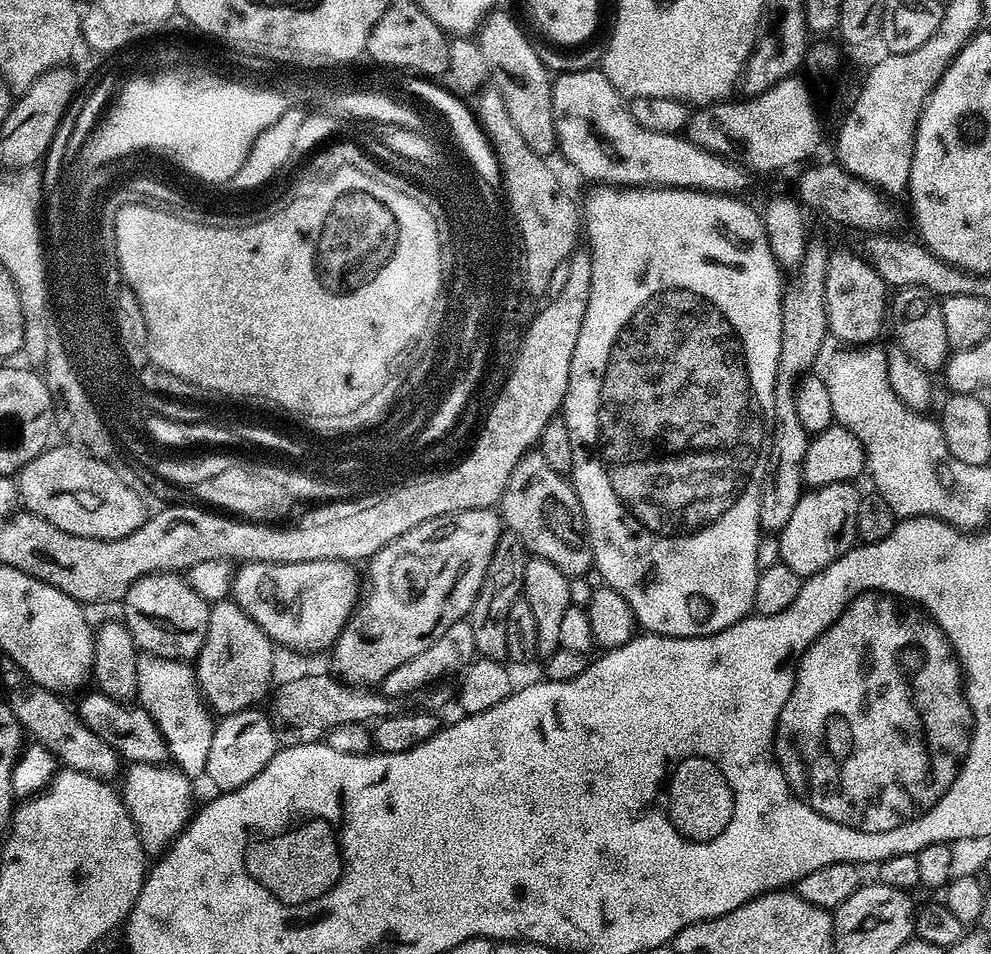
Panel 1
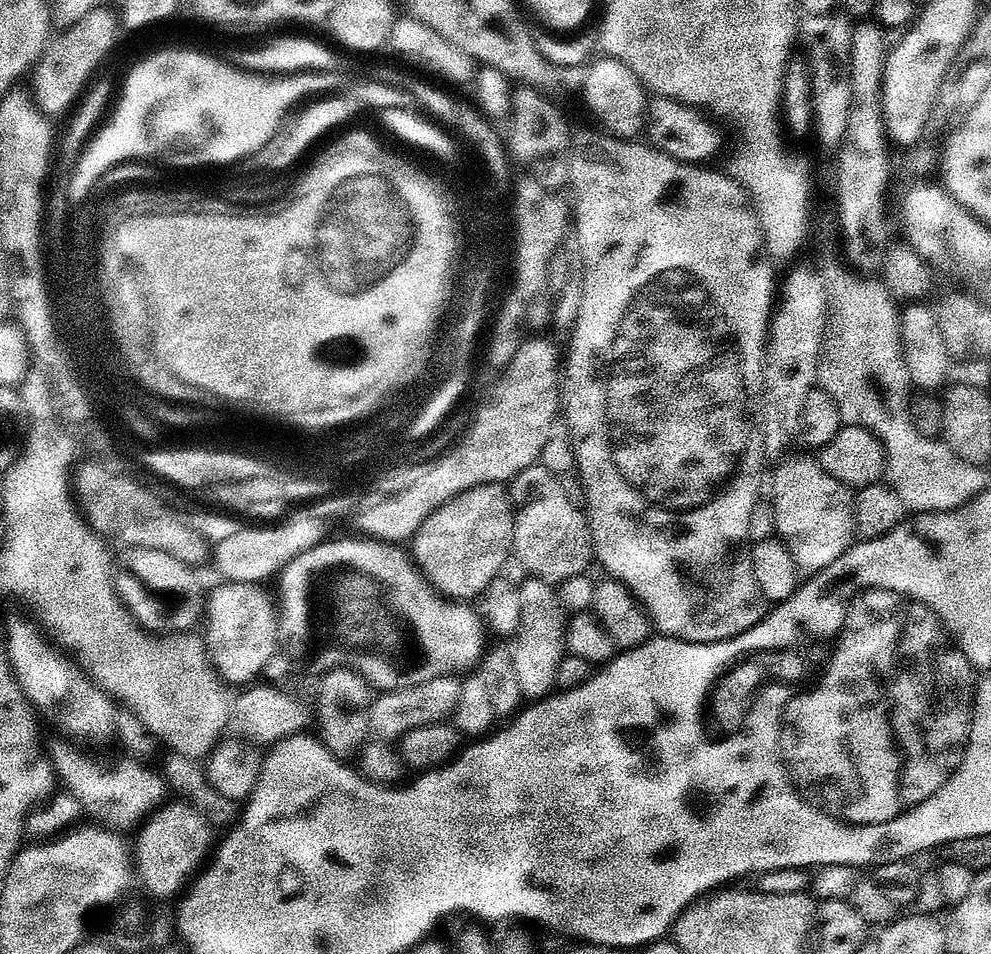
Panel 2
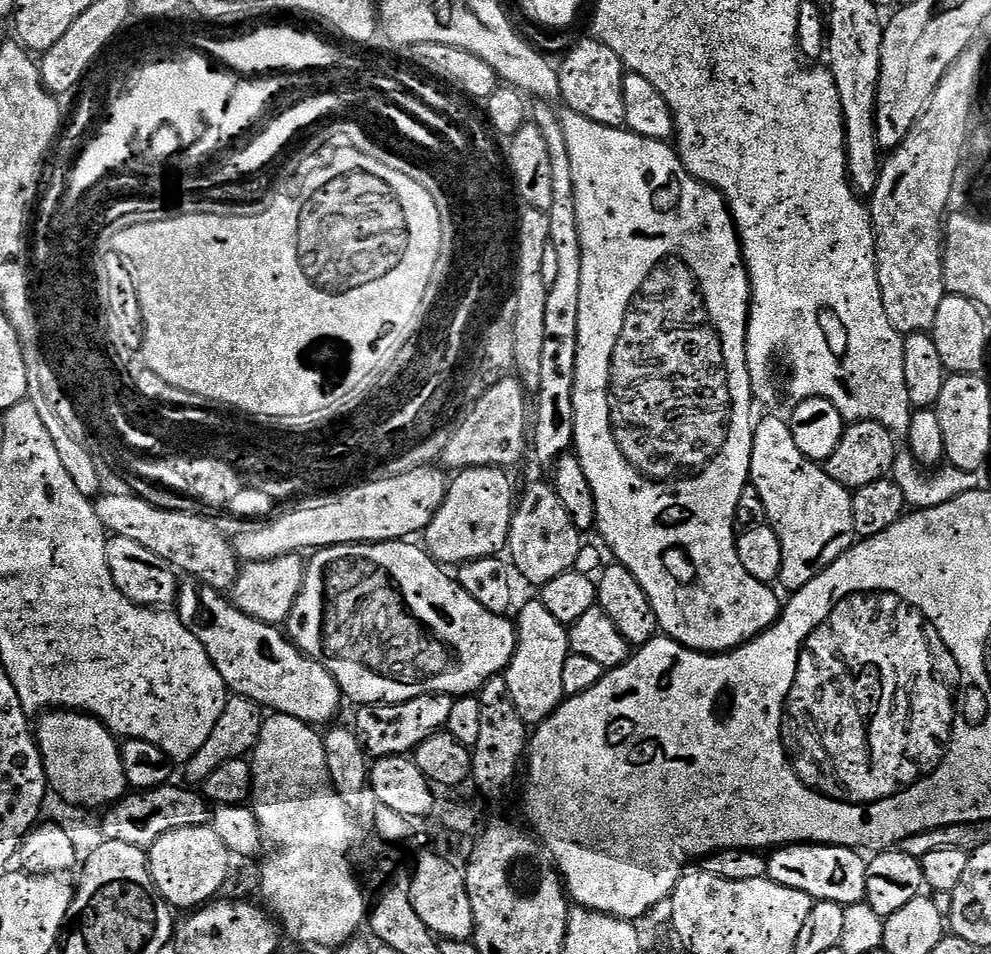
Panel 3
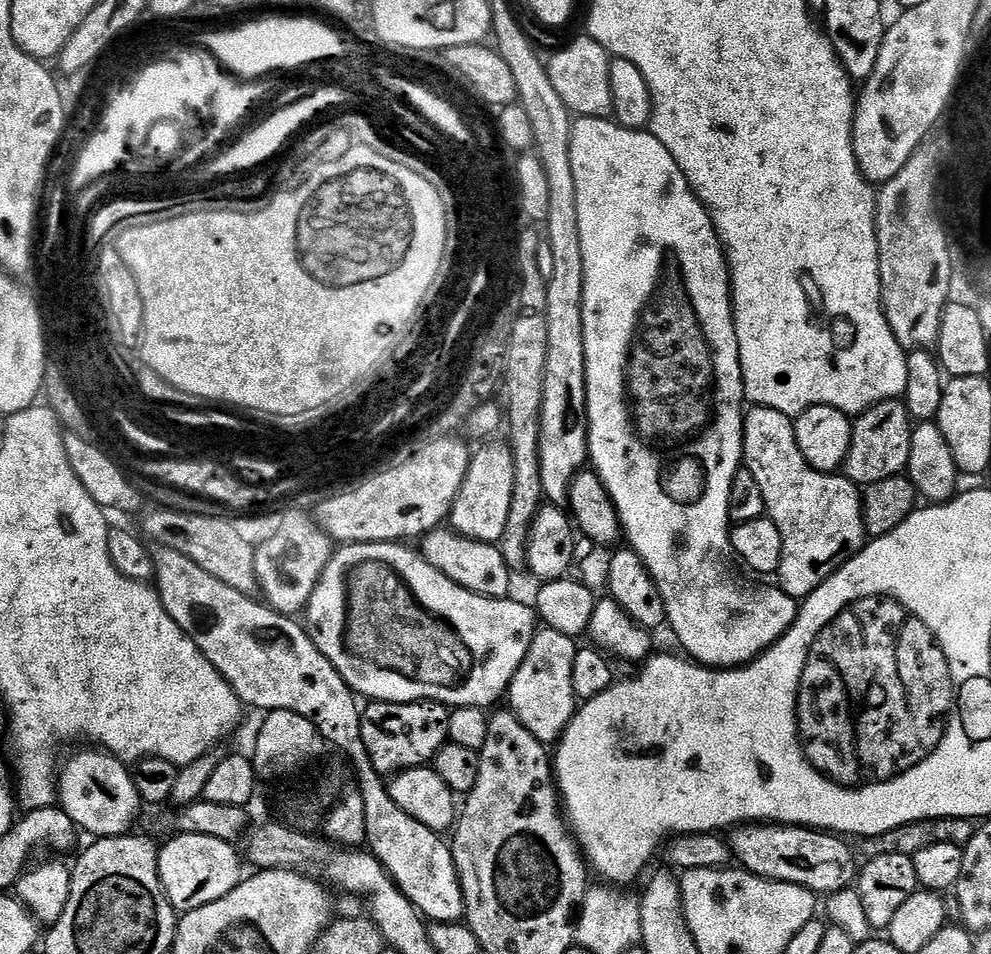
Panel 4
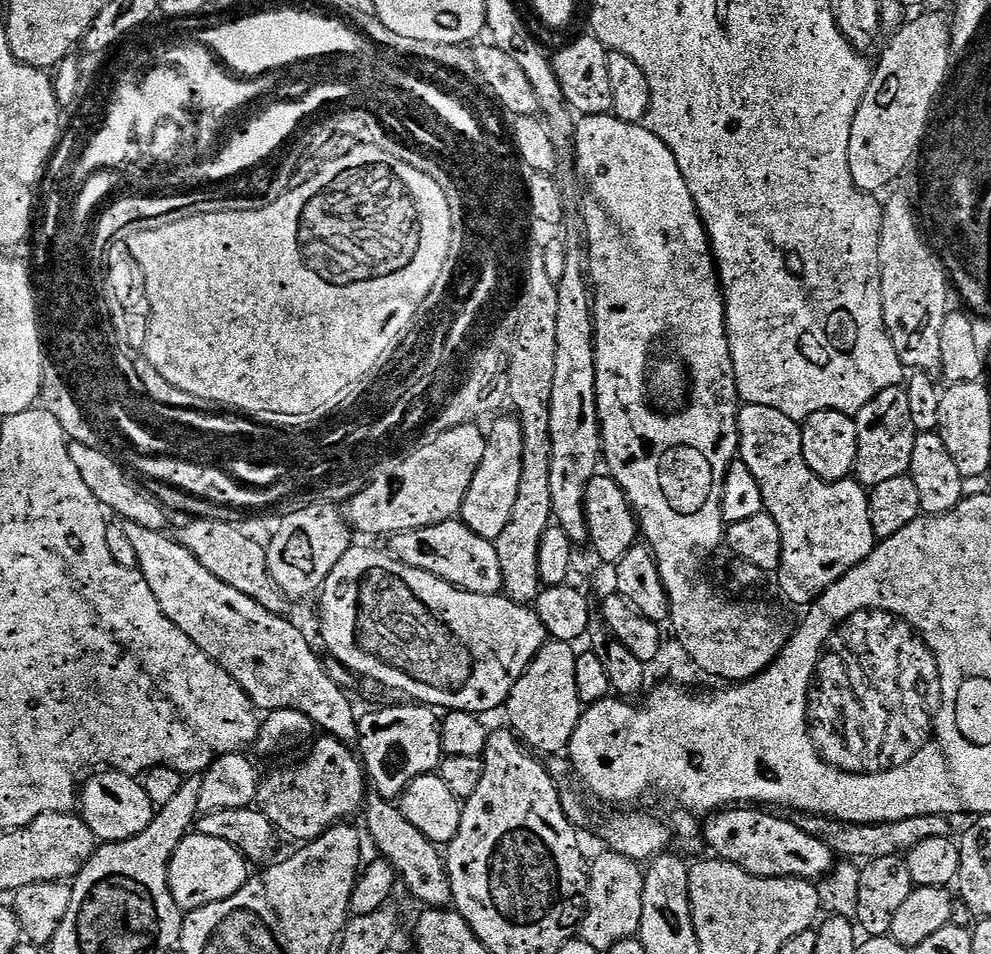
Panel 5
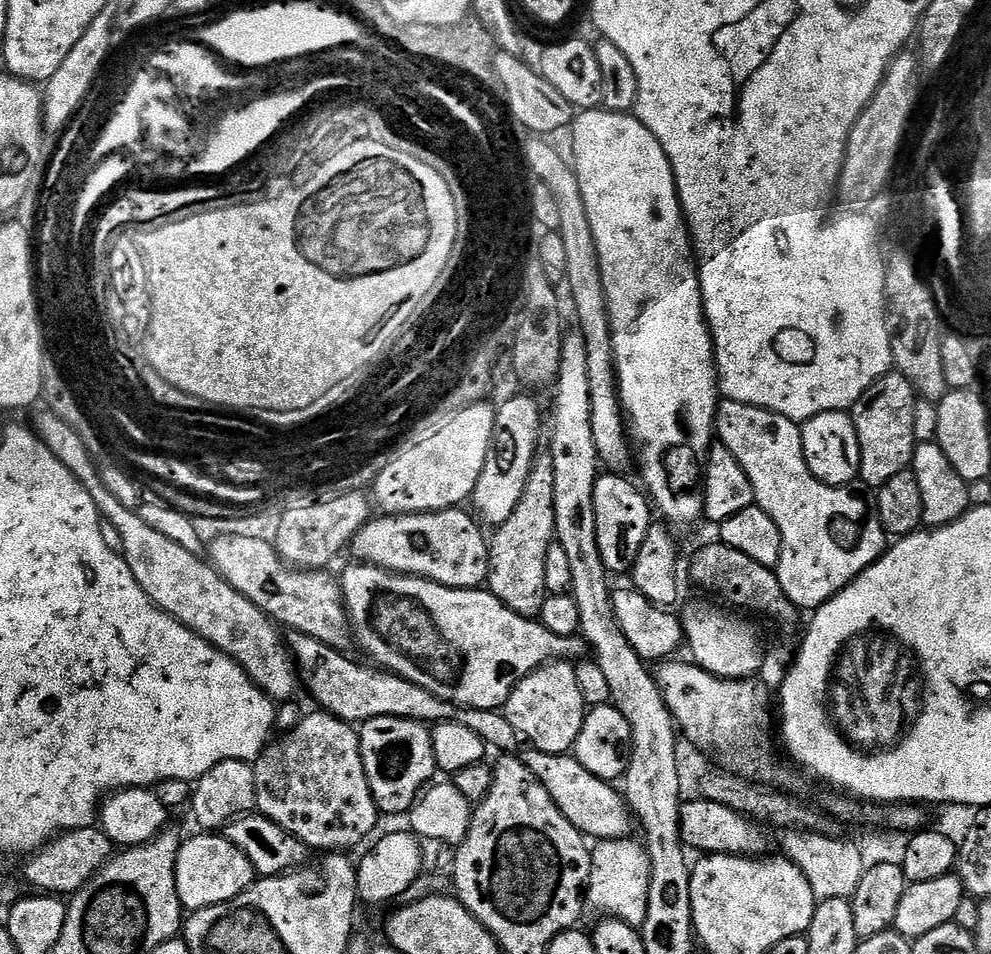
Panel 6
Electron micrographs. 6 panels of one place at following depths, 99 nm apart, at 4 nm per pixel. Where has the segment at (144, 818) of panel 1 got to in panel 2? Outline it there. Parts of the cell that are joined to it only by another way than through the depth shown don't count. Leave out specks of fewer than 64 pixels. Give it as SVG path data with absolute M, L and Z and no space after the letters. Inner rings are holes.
M169 802L148 817L135 837L136 844L134 840L134 864L149 894L160 900L176 895L179 897L189 887L193 877L205 867L214 848L212 833L207 818L185 802Z

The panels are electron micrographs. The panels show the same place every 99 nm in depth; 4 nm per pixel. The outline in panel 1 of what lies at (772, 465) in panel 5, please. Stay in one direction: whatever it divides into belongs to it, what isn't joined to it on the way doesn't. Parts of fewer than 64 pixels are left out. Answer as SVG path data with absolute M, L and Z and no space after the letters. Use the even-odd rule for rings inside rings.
M855 483L831 484L801 496L798 510L794 510L794 518L790 518L790 522L778 536L779 559L790 570L794 570L794 574L801 578L822 574L827 568L834 566L834 562L838 562L857 547L858 506L862 492L856 487Z

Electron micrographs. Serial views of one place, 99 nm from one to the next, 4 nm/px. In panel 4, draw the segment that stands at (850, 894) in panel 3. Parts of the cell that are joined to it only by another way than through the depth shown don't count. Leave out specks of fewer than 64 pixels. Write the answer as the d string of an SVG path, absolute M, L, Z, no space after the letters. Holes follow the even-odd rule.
M740 826L731 833L730 843L733 857L741 860L747 871L767 880L797 884L817 894L851 889L858 880L858 863L848 845L851 843L831 832L799 826Z

